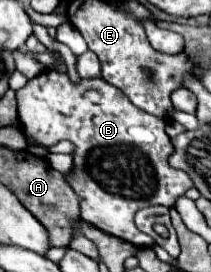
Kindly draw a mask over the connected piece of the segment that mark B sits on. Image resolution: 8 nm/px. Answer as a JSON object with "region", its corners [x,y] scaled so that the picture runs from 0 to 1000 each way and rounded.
{"region":[[[204,261],[194,276],[137,290],[128,313],[81,335],[81,401],[109,474],[175,526],[270,526],[299,511],[355,526],[346,629],[327,636],[318,665],[384,732],[384,798],[479,849],[545,864],[640,908],[735,908],[735,886],[640,835],[640,783],[706,754],[829,761],[839,732],[915,688],[915,665],[877,629],[820,621],[791,599],[801,570],[820,563],[820,526],[782,489],[782,445],[640,393],[592,342],[488,290],[393,290],[374,313],[346,313],[318,276],[280,276],[261,261]]]}

